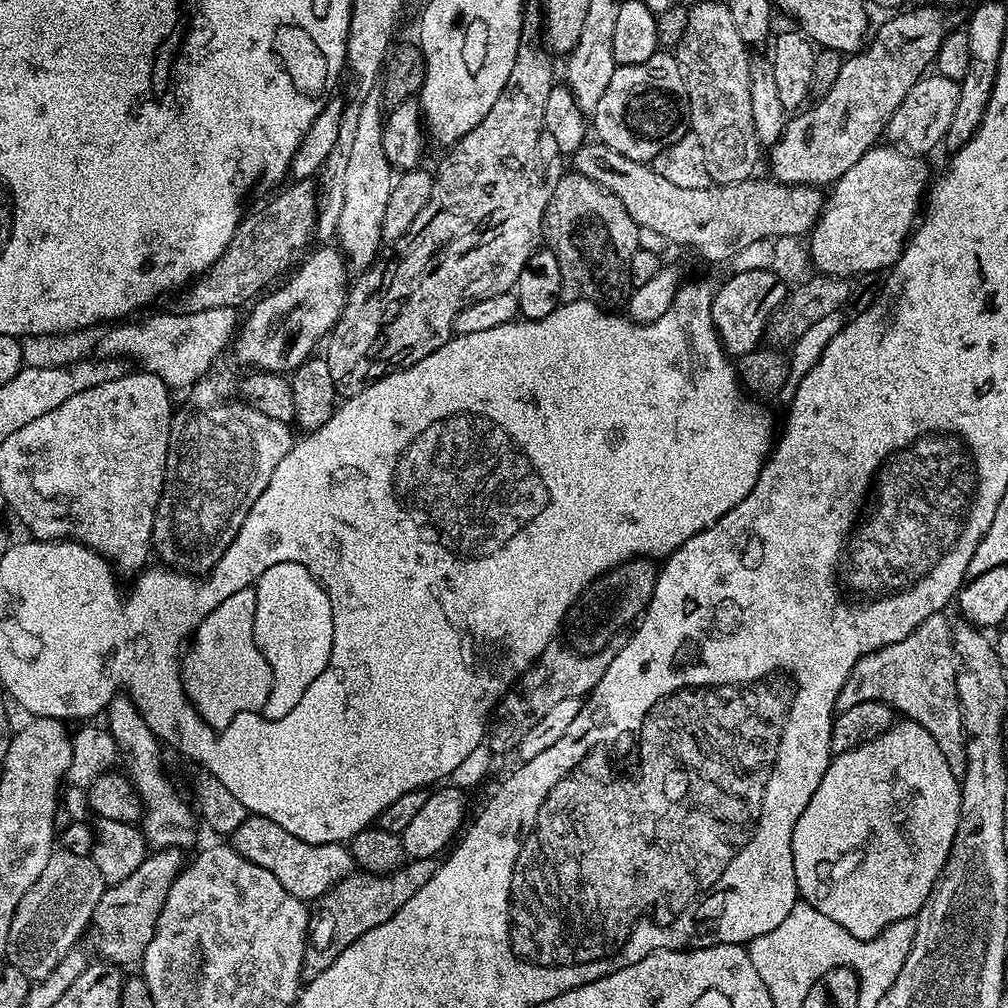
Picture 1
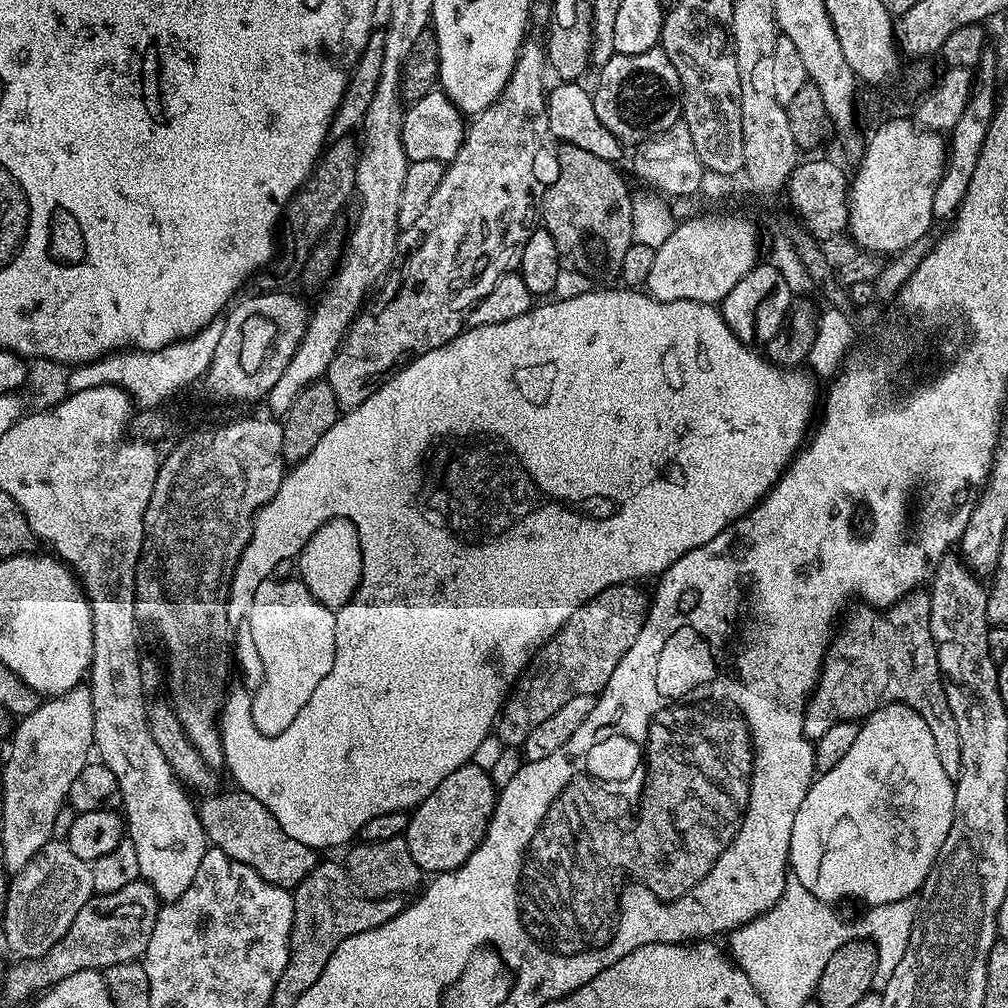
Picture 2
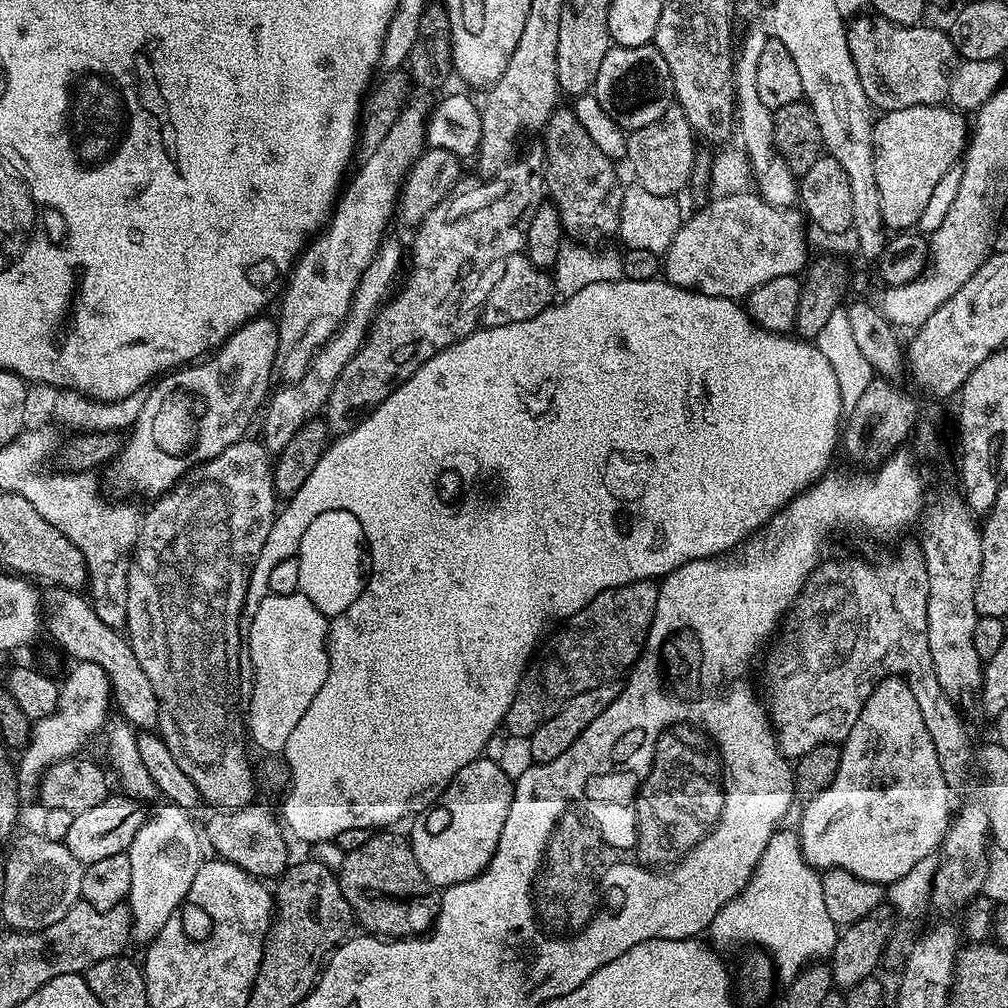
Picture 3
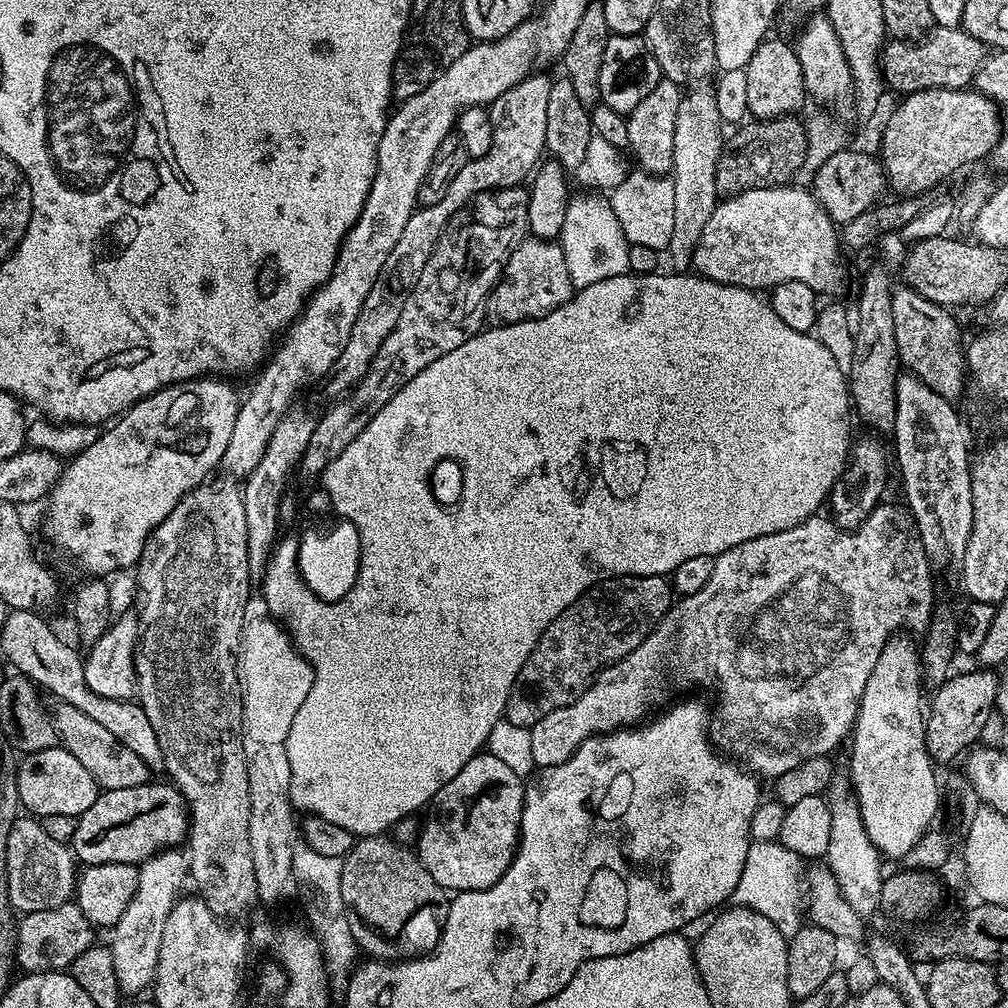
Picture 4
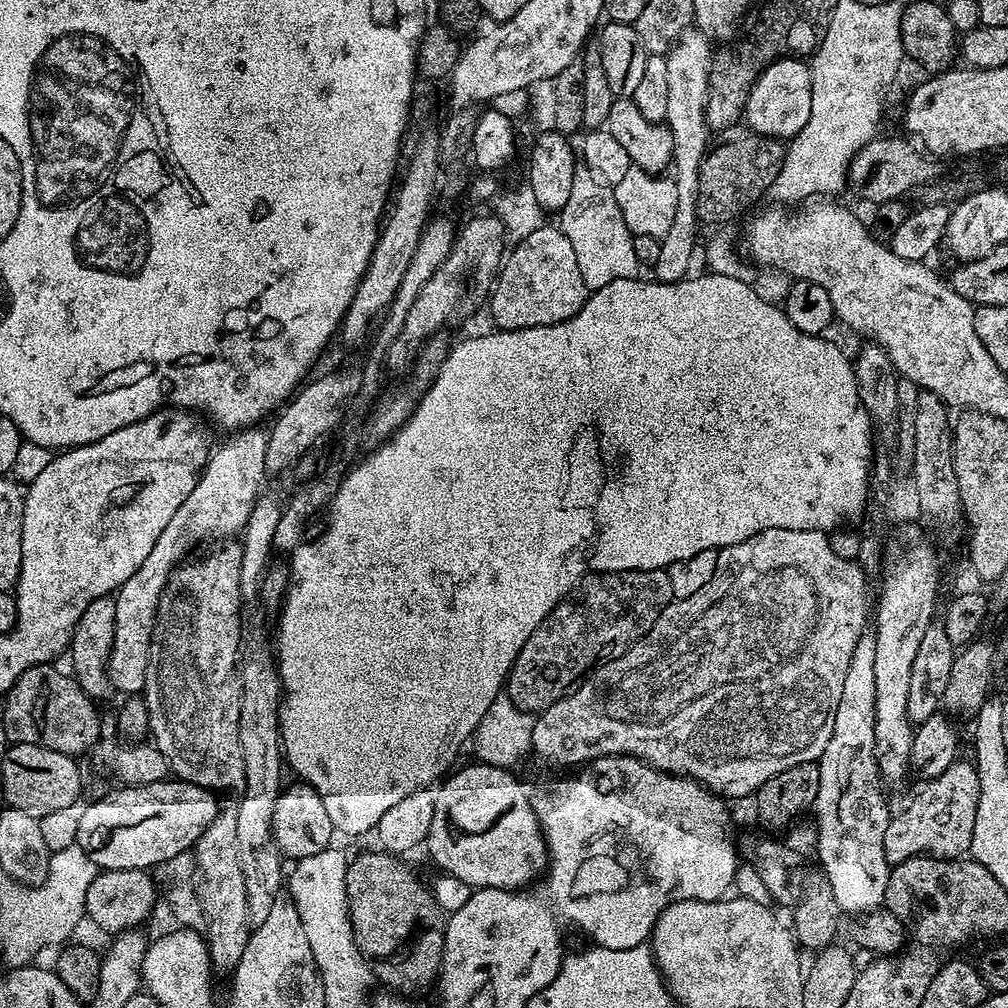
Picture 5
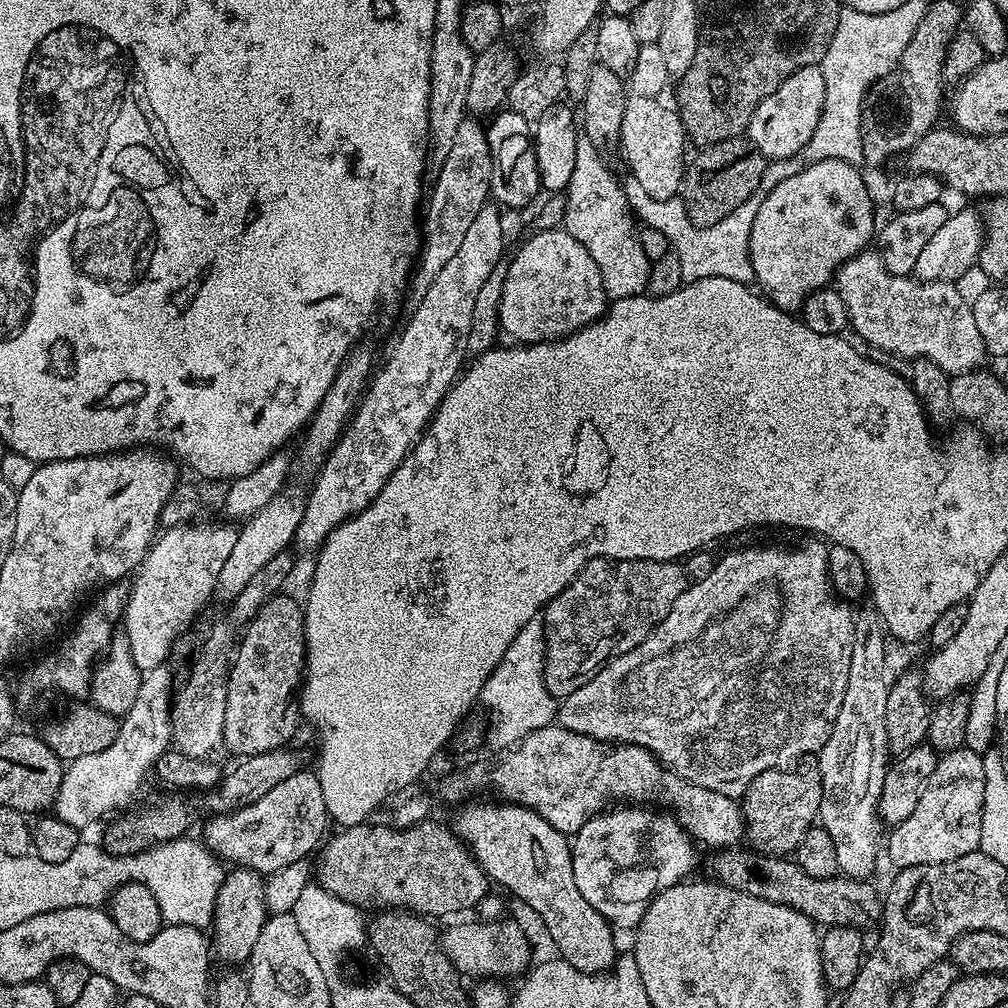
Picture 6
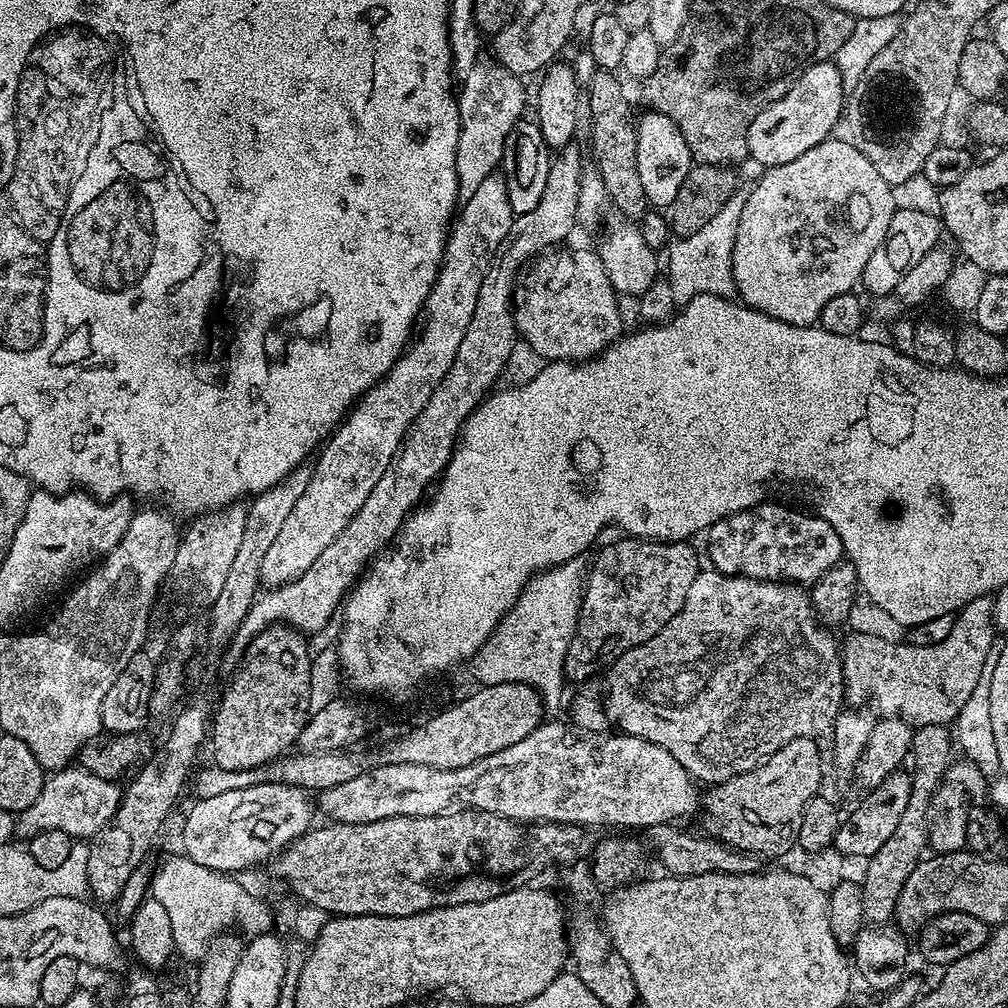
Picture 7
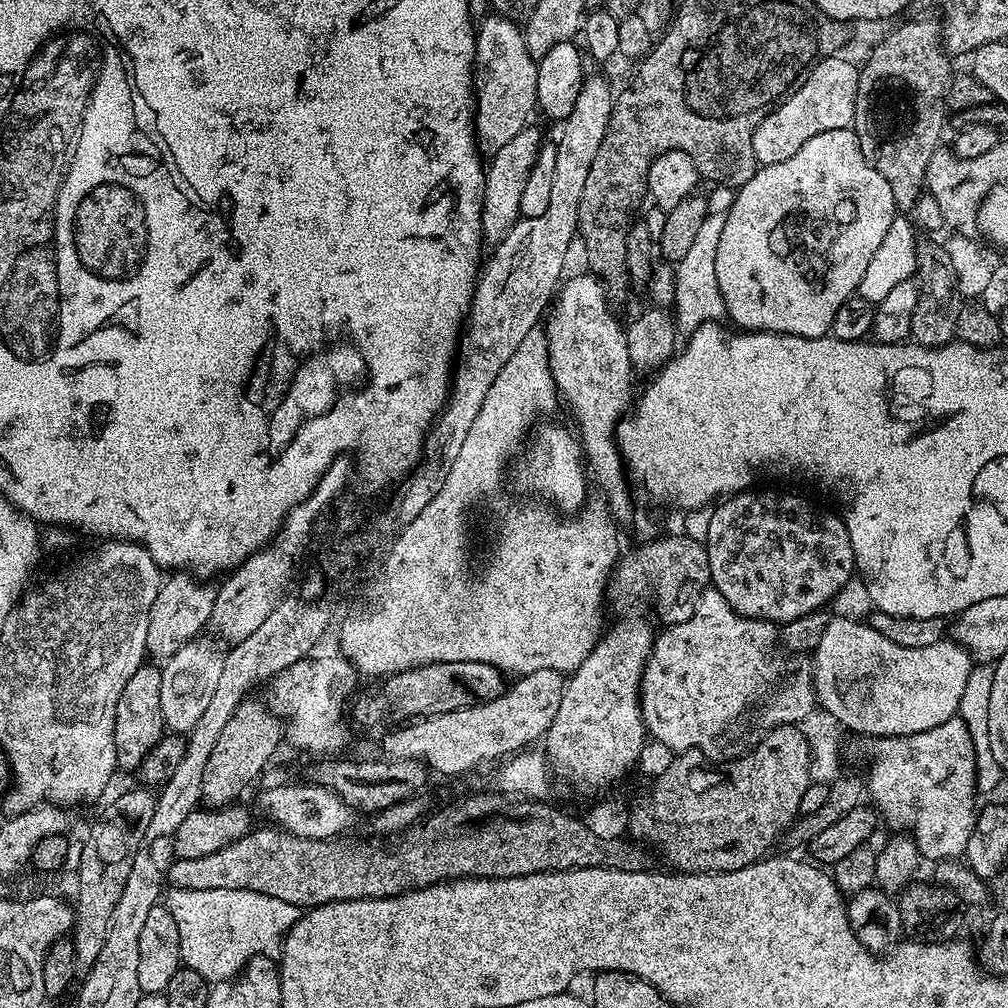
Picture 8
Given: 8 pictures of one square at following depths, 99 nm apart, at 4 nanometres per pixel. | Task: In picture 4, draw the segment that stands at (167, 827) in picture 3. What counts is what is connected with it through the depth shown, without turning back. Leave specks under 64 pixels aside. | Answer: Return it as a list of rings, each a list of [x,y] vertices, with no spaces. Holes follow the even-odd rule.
[[[180,850],[157,852],[139,865],[139,869],[138,890],[130,906],[126,906],[126,914],[118,918],[110,932],[114,974],[118,974],[118,986],[124,994],[140,992],[155,981],[158,950],[162,950],[162,930],[166,930],[166,918],[170,918],[170,910],[181,895],[180,887],[190,876],[188,857]]]

